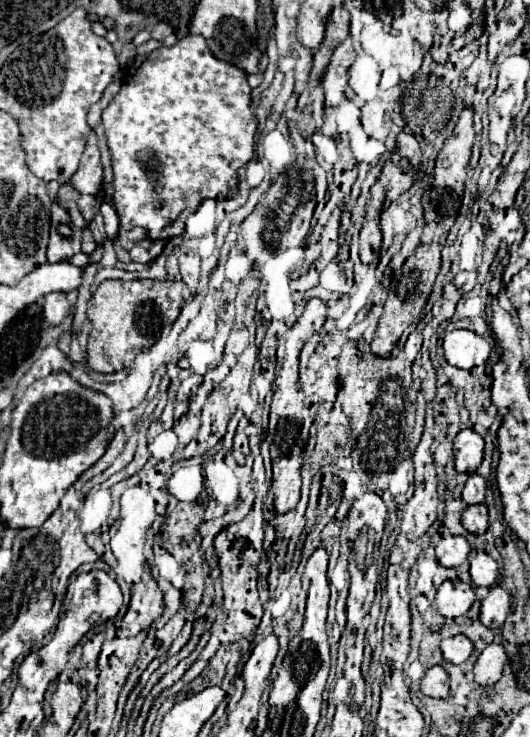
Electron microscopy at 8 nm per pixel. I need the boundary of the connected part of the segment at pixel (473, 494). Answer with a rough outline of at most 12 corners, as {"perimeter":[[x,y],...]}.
{"perimeter":[[473,472],[463,488],[467,504],[485,500],[485,478]]}

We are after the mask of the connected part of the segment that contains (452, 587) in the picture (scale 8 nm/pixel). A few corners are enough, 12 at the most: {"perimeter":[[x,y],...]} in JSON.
{"perimeter":[[459,578],[439,586],[435,606],[445,618],[463,616],[475,602]]}

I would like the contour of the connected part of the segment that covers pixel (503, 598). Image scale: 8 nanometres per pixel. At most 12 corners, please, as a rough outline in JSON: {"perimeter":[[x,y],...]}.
{"perimeter":[[493,586],[481,602],[479,618],[501,628],[511,612],[511,596]]}

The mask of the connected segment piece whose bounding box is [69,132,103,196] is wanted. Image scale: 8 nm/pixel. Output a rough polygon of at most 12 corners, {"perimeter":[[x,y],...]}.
{"perimeter":[[95,132],[69,184],[79,194],[99,194],[103,166]]}

